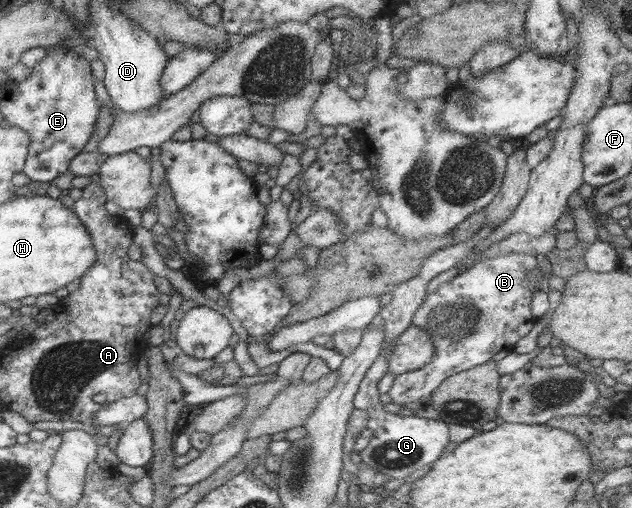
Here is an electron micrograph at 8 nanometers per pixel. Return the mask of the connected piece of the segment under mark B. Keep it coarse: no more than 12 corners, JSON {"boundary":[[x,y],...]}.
{"boundary":[[536,255],[485,258],[429,294],[412,325],[428,365],[401,373],[393,403],[512,350],[537,319]]}

